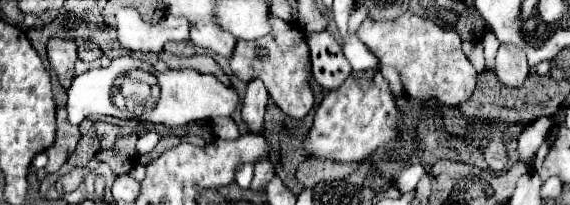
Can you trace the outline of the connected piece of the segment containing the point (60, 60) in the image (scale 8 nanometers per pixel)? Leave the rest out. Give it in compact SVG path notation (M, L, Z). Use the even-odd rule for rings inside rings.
M51 37L47 43L47 55L49 55L49 65L57 73L61 85L69 89L73 81L73 69L77 61L77 47L71 39L61 39L61 37Z

